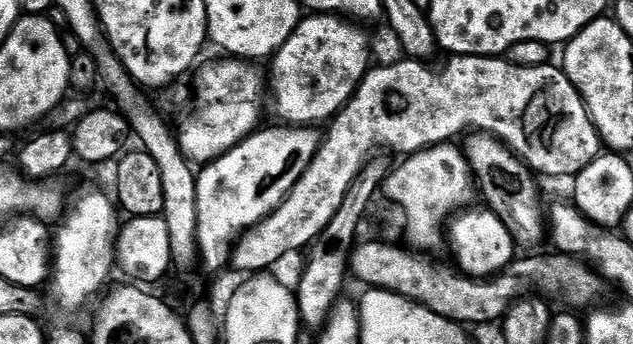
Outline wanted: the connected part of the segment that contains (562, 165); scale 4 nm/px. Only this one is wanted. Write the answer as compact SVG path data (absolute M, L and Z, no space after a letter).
M452 55L444 67L444 72L435 75L428 68L427 62L407 57L401 60L401 63L388 63L385 67L373 66L369 70L348 100L348 104L331 120L327 128L328 135L326 131L314 161L308 166L306 173L302 173L302 177L296 182L292 192L284 198L282 205L274 214L266 216L261 223L253 224L236 239L230 258L233 268L236 266L240 271L248 271L244 273L264 273L272 269L279 259L284 259L303 247L304 250L311 248L330 225L334 213L338 213L350 185L375 152L372 150L375 149L376 143L385 143L386 146L401 151L401 156L407 157L415 155L417 151L425 151L428 147L447 144L455 140L452 139L455 135L463 136L469 129L487 131L489 135L495 135L510 150L516 152L540 177L575 177L602 153L602 140L592 123L584 99L578 93L578 89L574 89L572 82L564 76L559 66L523 67L508 62L504 57Z

